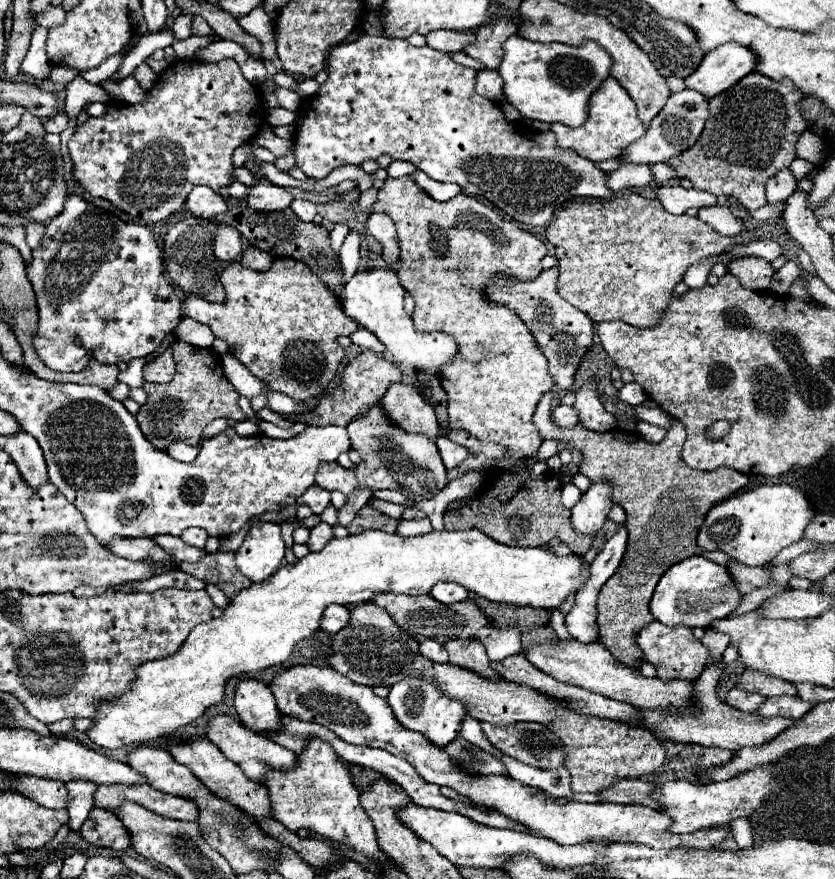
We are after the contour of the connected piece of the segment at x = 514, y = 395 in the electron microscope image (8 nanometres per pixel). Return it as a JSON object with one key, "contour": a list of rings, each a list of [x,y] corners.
{"contour":[[[410,174],[384,180],[384,186],[380,188],[378,200],[374,204],[374,212],[388,214],[396,224],[402,260],[396,272],[400,284],[416,300],[412,314],[416,328],[422,332],[448,332],[456,336],[460,344],[458,358],[450,366],[444,366],[440,372],[442,388],[448,394],[448,420],[452,428],[464,428],[480,442],[496,442],[512,450],[510,460],[504,464],[504,470],[510,470],[520,458],[534,456],[542,444],[542,436],[536,432],[532,416],[540,396],[554,386],[554,380],[548,372],[546,356],[540,352],[540,346],[536,344],[526,324],[522,324],[520,316],[504,306],[484,300],[482,288],[486,280],[490,280],[496,272],[504,272],[520,280],[538,276],[538,272],[542,272],[540,260],[548,254],[546,244],[534,234],[522,230],[516,222],[504,220],[494,208],[482,204],[474,196],[458,194],[446,202],[430,198]]]}

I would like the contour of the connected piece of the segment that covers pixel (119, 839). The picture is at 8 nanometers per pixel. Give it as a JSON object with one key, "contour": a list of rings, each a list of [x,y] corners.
{"contour":[[[100,808],[90,812],[88,820],[80,828],[80,834],[86,842],[102,848],[124,850],[132,846],[132,834],[124,828],[124,824],[120,824],[118,816]]]}

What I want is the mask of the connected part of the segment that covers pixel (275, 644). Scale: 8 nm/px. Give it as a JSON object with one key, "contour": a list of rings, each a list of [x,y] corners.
{"contour":[[[368,530],[360,534],[350,534],[346,538],[332,538],[324,550],[310,552],[304,558],[298,558],[292,564],[280,566],[268,580],[256,582],[250,588],[238,592],[224,614],[214,618],[212,622],[196,626],[188,640],[180,646],[174,656],[144,662],[138,668],[136,680],[124,692],[122,698],[112,702],[100,702],[98,714],[94,716],[94,726],[86,732],[90,740],[102,748],[122,748],[138,742],[152,742],[164,734],[172,734],[180,726],[194,722],[204,710],[212,704],[218,704],[224,696],[226,680],[236,674],[258,672],[268,666],[276,666],[288,660],[294,646],[310,638],[320,628],[320,616],[328,604],[356,604],[370,602],[376,592],[400,592],[400,594],[428,594],[436,582],[454,582],[468,592],[482,596],[494,602],[506,602],[516,606],[532,606],[554,610],[558,608],[570,594],[584,586],[588,580],[590,568],[584,564],[580,554],[556,556],[548,548],[514,548],[504,546],[484,532],[468,530],[468,532],[436,532],[404,538],[398,534],[388,534],[380,530]]]}

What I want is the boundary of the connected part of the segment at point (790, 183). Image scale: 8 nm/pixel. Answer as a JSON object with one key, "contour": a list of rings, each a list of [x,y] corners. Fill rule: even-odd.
{"contour":[[[782,170],[776,176],[772,176],[766,182],[766,198],[770,204],[778,204],[780,200],[786,200],[796,188],[796,178],[790,170]]]}

